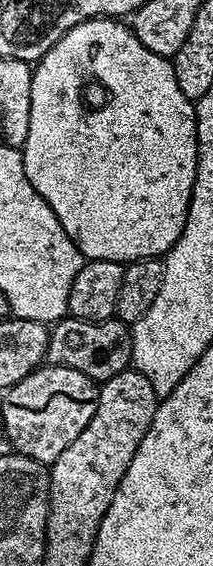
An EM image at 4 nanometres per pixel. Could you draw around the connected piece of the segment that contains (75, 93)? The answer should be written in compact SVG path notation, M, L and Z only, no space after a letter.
M88 18L75 28L71 28L52 46L33 66L31 80L31 128L27 128L27 140L23 147L27 180L47 200L51 212L63 224L63 232L84 254L86 259L102 258L128 264L144 258L161 258L179 240L183 224L189 215L191 196L197 179L197 107L179 89L179 80L175 80L175 68L172 61L147 48L133 35L128 25L116 18Z

